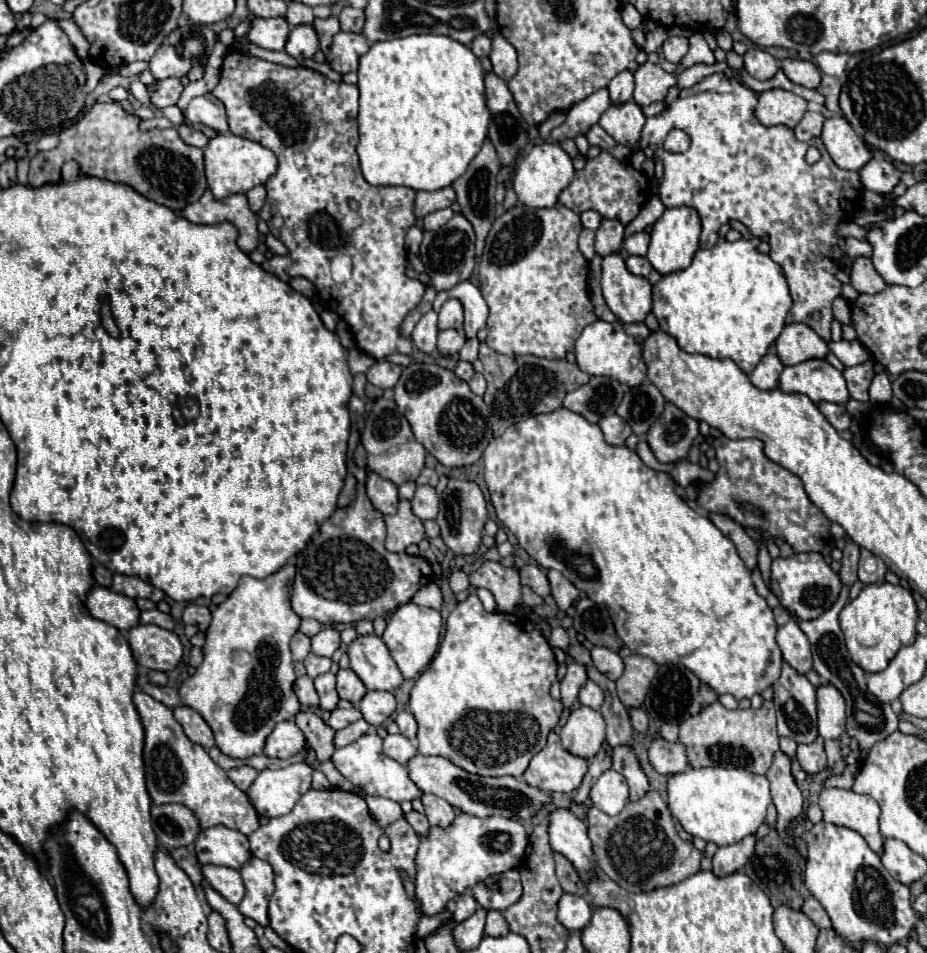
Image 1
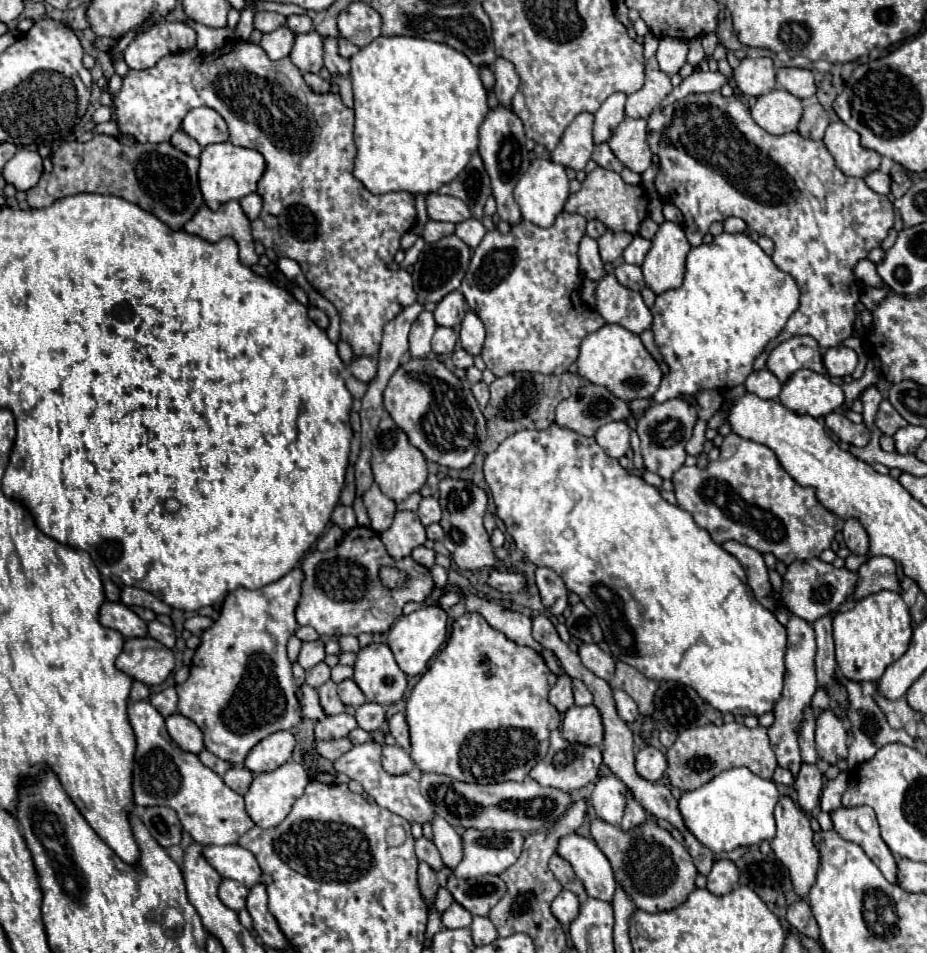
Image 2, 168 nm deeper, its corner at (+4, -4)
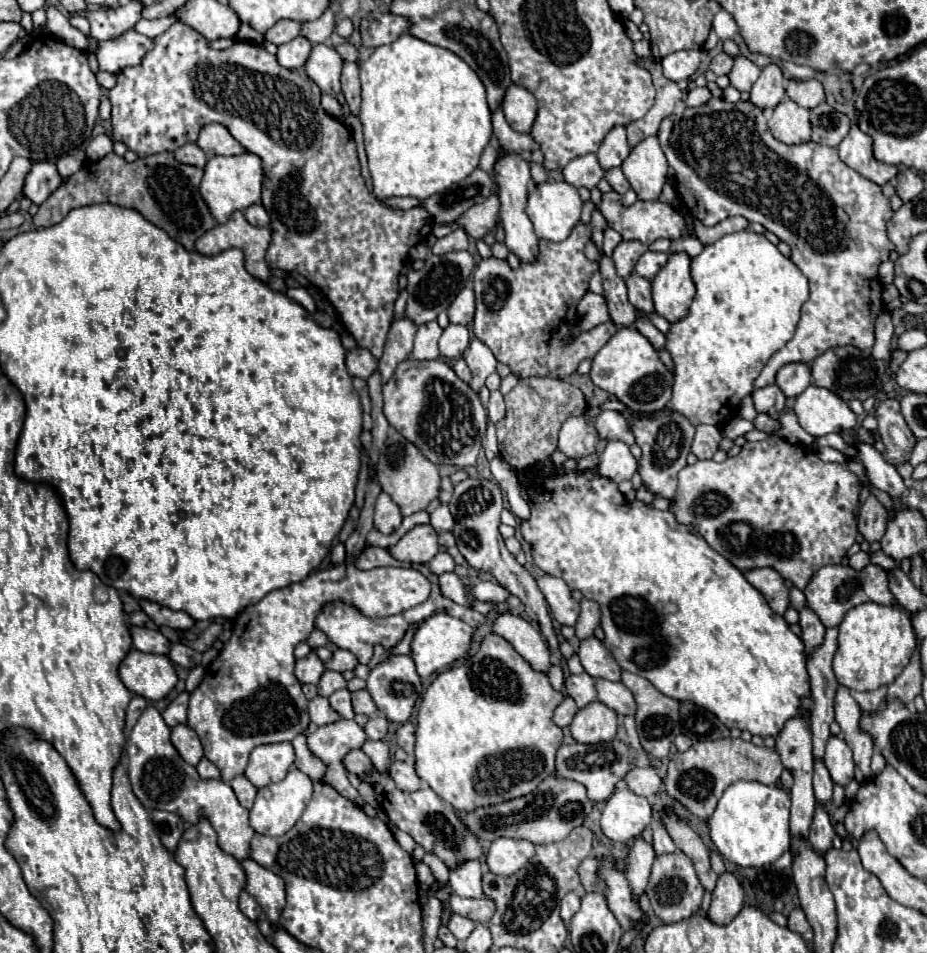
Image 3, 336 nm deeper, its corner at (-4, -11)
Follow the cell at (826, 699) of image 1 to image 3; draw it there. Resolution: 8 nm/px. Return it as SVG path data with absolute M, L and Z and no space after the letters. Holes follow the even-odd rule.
M841 737L829 739L823 763L829 769L829 775L835 785L841 785L841 787L849 785L849 781L853 779L853 755L849 745Z

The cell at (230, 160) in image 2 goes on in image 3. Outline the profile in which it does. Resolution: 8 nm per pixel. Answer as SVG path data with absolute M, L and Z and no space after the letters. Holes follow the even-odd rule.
M243 153L237 157L213 157L205 165L205 175L201 181L201 197L205 199L211 215L217 223L225 223L233 211L245 211L249 205L261 203L261 159L253 153Z

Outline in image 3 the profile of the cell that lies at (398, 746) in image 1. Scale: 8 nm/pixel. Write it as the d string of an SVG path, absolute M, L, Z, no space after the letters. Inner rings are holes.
M393 761L389 775L393 777L397 789L405 791L405 793L413 793L417 789L421 789L421 779L415 773L415 767L407 761Z

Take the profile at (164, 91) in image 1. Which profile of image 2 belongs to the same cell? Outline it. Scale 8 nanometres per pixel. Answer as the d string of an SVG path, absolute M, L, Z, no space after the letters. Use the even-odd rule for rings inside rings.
M231 40L227 44L223 44L221 48L217 48L215 52L207 54L207 56L199 56L197 50L191 50L191 52L185 52L185 54L173 54L169 58L163 58L153 70L129 70L129 74L123 78L123 88L121 92L113 98L113 106L115 106L115 112L117 112L117 124L121 128L121 132L125 134L131 134L137 142L167 142L173 132L181 126L181 120L185 118L185 114L191 110L191 108L197 108L197 106L209 106L213 110L217 110L223 120L227 122L229 126L229 142L235 144L235 146L243 146L243 148L253 148L257 152L261 152L265 156L265 162L267 162L267 170L263 174L263 178L259 180L259 188L257 188L257 194L261 194L263 198L263 216L267 218L277 218L275 224L267 226L265 220L257 220L253 222L253 230L257 236L261 236L261 240L265 242L265 246L271 246L275 250L277 256L291 256L303 270L305 278L309 280L309 284L319 292L323 294L339 312L341 316L341 340L349 342L353 352L357 356L369 356L369 358L377 358L379 356L379 348L381 348L381 336L383 336L383 328L387 322L391 322L403 308L411 306L413 302L417 302L417 292L413 288L413 280L411 276L405 272L405 270L391 270L391 262L393 262L393 256L395 252L399 250L399 240L401 236L413 228L415 224L415 218L417 218L417 210L415 210L415 196L409 194L409 192L389 192L389 194L383 194L383 196L375 196L371 194L355 176L353 176L353 158L355 158L355 142L354 142L354 110L353 108L347 108L341 100L339 94L333 94L333 92L327 92L327 94L317 94L313 92L297 66L293 66L293 62L285 56L281 60L269 60L265 50L257 44L251 44L251 42L237 42L237 40Z

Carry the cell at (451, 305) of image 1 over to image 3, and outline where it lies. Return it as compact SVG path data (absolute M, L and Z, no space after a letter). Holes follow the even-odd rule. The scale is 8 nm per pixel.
M471 285L463 287L459 291L459 295L455 297L455 301L449 307L449 321L451 323L459 323L459 325L469 325L473 321L475 315L475 295Z

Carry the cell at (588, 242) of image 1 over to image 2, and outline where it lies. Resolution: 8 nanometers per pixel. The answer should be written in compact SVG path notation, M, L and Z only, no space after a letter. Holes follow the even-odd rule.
M583 236L581 246L579 246L579 264L581 264L581 272L591 280L601 280L605 276L603 260L599 256L595 238Z

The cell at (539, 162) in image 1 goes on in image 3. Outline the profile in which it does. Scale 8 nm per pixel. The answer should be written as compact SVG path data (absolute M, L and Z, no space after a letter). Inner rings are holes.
M547 181L547 183L541 183L537 185L531 193L529 193L529 201L527 201L527 215L533 223L533 229L535 229L535 235L539 239L545 239L545 241L565 241L571 233L571 229L579 223L579 217L581 217L581 207L583 207L583 201L577 193L577 189L573 189L573 185L565 183L565 181Z

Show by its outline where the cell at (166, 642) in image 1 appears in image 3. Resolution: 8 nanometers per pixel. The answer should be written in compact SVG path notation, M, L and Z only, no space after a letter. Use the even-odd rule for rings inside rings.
M131 649L119 665L123 685L149 701L163 699L177 683L177 673L167 655L151 655Z

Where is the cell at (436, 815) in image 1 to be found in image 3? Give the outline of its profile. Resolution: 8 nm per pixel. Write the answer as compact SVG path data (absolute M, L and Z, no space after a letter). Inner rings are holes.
M469 861L469 865L461 865L461 869L453 869L449 883L453 893L457 893L459 897L479 899L483 895L479 861Z

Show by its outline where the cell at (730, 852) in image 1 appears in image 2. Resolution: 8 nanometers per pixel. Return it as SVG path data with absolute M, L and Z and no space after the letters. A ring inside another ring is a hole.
M717 860L713 864L711 874L707 876L707 890L721 896L733 890L735 882L739 880L739 870L733 860Z

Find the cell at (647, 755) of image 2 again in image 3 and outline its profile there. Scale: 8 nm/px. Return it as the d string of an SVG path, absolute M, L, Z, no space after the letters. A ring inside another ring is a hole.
M649 765L649 767L633 767L627 775L625 775L625 785L629 791L633 791L635 795L641 797L651 797L659 791L661 787L661 779L657 775L657 771Z

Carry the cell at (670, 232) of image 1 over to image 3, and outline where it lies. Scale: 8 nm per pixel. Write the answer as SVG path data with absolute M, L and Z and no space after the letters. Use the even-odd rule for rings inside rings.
M671 253L667 265L653 279L655 313L669 323L677 323L689 313L695 295L689 265L691 259L685 253Z

